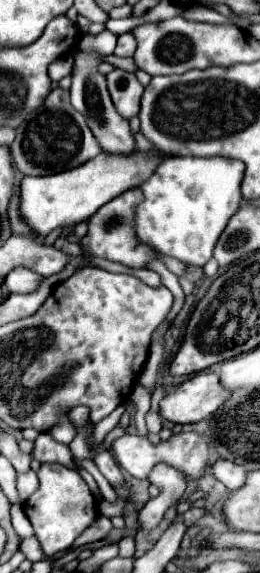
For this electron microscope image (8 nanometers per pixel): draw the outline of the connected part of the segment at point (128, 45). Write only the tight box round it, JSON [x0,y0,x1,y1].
[114,34,136,58]

